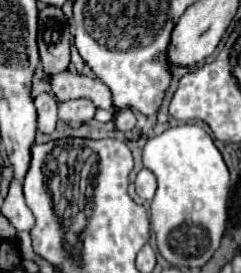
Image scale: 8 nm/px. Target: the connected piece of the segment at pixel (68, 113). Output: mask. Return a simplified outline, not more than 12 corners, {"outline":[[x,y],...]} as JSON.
{"outline":[[88,98],[60,104],[60,120],[72,128],[88,122],[96,106]]}

